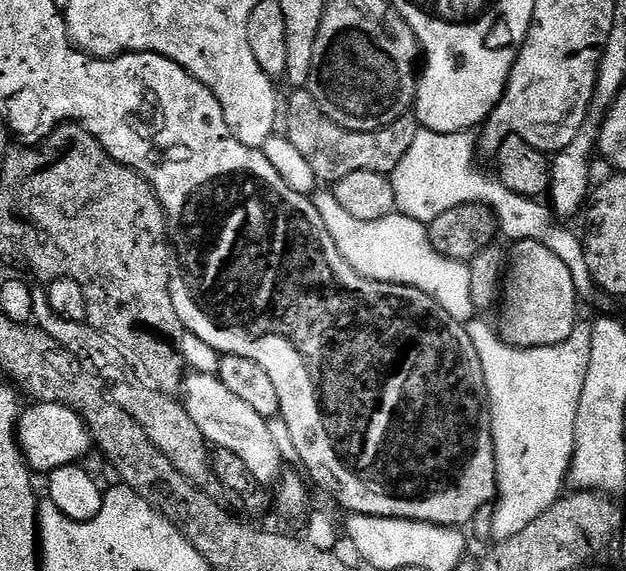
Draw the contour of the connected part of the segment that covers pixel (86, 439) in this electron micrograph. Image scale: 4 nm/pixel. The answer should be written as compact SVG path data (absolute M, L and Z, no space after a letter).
M32 402L23 409L17 425L17 439L24 454L24 463L33 473L49 474L60 467L75 465L93 451L94 445L88 427L78 413L66 406Z

